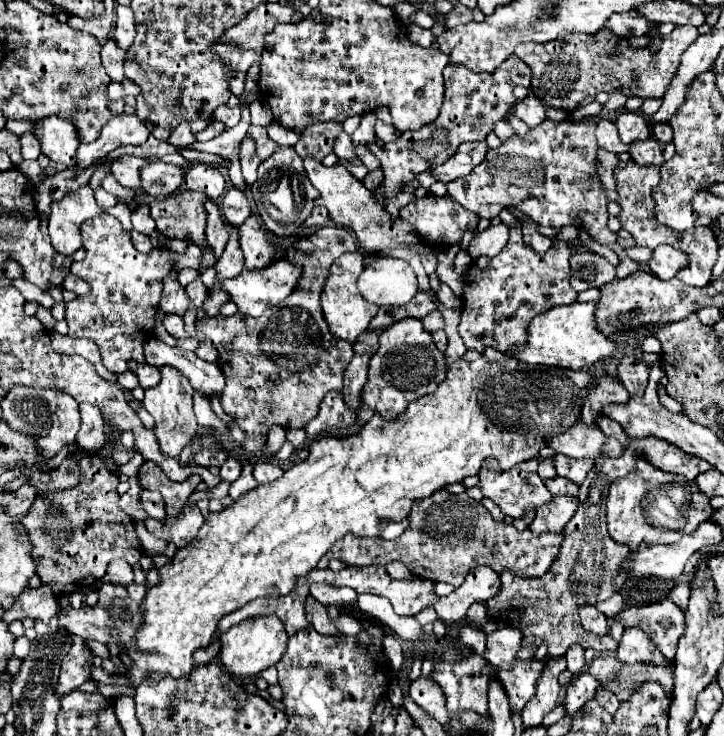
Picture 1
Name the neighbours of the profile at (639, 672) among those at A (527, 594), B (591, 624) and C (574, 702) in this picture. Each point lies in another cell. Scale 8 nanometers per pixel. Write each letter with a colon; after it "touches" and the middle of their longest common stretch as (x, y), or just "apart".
A: touches (606, 652)
B: apart
C: touches (593, 677)

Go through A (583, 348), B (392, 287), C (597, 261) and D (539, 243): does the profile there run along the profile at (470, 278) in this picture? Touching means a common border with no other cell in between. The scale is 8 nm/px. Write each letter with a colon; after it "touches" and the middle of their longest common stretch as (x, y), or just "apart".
A: touches (538, 315)
B: apart
C: touches (570, 274)
D: touches (532, 247)

